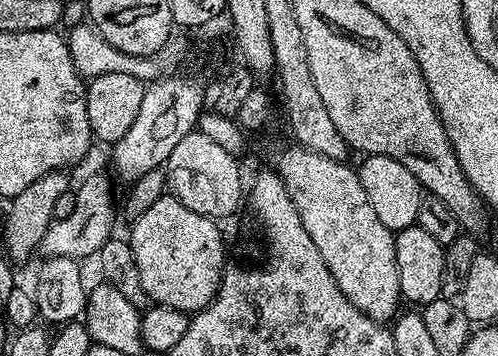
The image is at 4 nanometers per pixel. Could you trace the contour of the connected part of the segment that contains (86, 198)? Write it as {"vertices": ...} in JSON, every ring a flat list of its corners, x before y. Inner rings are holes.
{"vertices":[[93,174,90,178,85,178,81,182,81,187,75,190,77,199,75,200,75,209,67,216,54,218,53,223,47,228,47,232,41,241,40,253,46,259,53,257,71,257,76,260,83,258,92,259,107,244,107,240,114,237,113,230,113,186,101,174]]}

